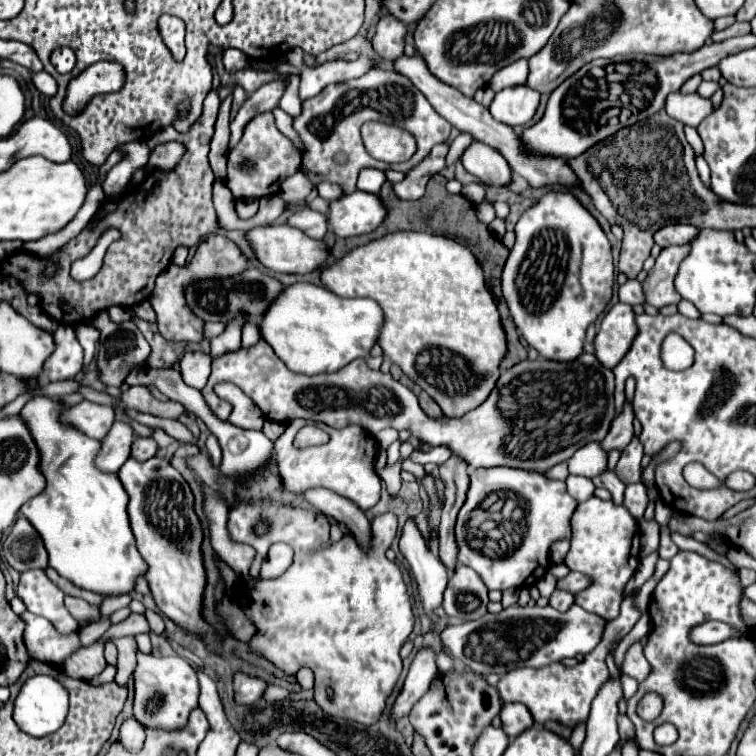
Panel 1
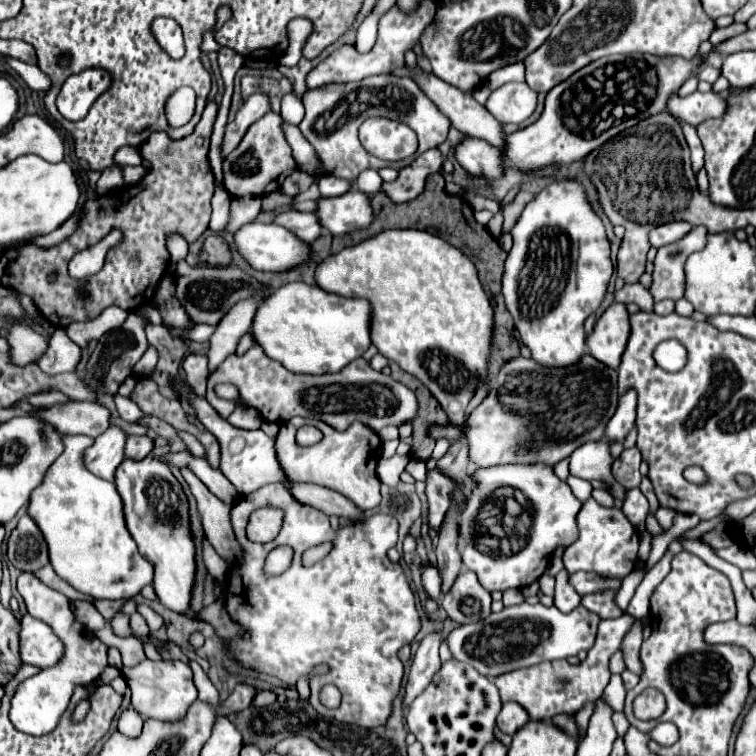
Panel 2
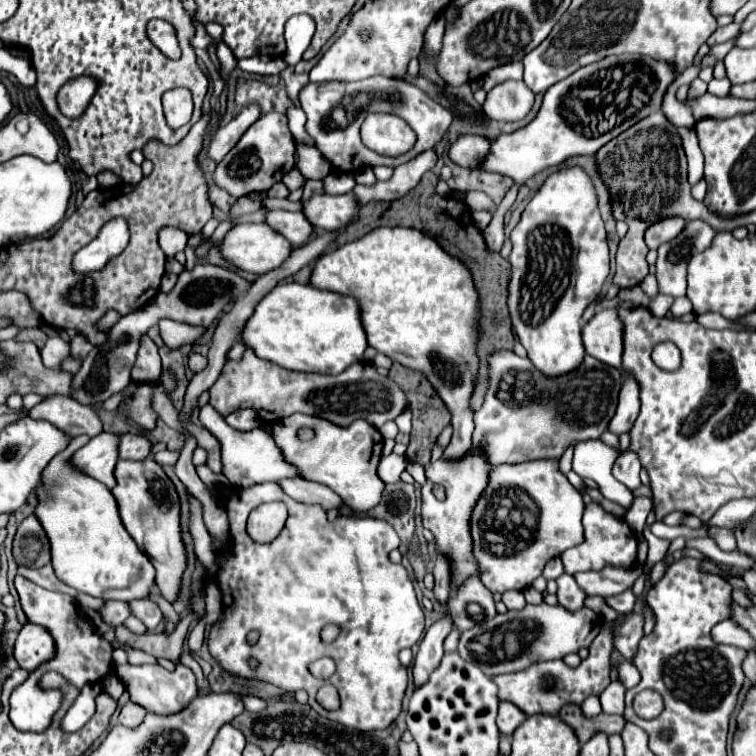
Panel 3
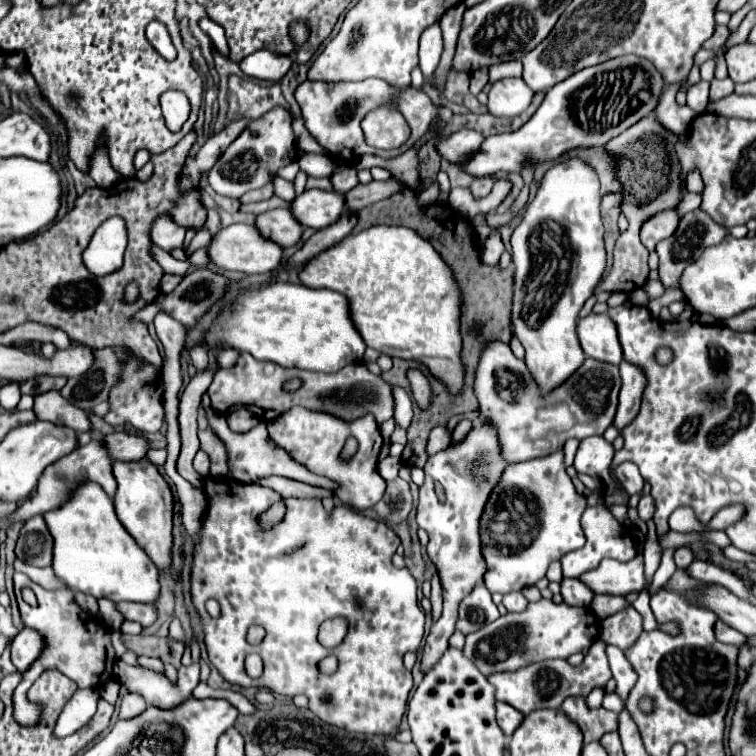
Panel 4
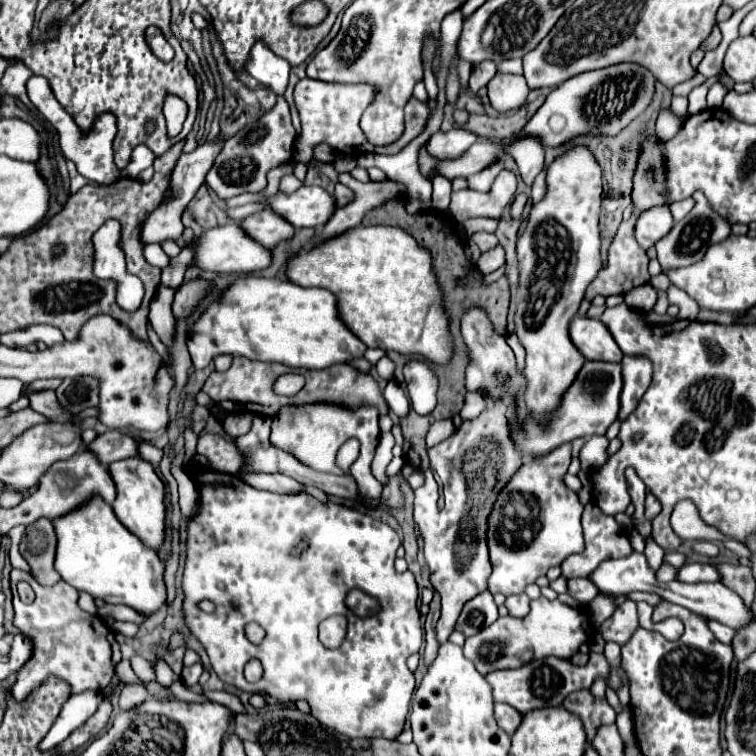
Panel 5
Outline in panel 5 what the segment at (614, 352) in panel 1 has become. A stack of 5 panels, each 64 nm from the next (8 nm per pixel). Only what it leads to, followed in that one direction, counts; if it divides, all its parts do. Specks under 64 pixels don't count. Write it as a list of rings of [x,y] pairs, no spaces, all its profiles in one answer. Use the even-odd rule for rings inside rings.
[[[576,316],[570,324],[570,338],[574,346],[584,354],[586,360],[604,360],[620,362],[622,352],[612,340],[612,332],[606,330],[606,324],[600,324],[598,318],[580,318]]]

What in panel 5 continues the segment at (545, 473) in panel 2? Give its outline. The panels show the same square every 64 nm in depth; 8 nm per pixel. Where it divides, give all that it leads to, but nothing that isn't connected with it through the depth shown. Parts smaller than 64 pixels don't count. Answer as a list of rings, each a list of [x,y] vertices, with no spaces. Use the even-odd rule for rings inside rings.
[[[562,444],[542,458],[522,462],[506,488],[500,490],[488,516],[488,550],[492,564],[488,590],[492,594],[522,594],[524,588],[544,576],[550,566],[560,566],[566,556],[584,548],[580,526],[584,504],[578,494],[564,484],[568,464],[570,444]]]

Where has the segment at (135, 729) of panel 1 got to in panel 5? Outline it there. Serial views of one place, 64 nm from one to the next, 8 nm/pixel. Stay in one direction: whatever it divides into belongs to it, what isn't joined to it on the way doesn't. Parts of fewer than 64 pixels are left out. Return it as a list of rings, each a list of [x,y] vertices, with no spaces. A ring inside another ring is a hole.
[[[126,684],[124,688],[122,688],[122,694],[120,694],[120,708],[122,710],[128,710],[128,708],[138,708],[144,700],[148,698],[148,694],[146,694],[146,690],[140,686],[130,686],[130,684]]]

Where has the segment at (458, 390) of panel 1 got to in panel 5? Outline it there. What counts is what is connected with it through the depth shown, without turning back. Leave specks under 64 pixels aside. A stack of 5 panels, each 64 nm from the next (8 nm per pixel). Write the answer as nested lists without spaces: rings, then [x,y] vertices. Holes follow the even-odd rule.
[[[358,226],[332,240],[314,246],[308,252],[300,252],[288,264],[288,278],[298,286],[318,286],[338,294],[340,316],[344,324],[368,346],[384,352],[400,352],[408,356],[422,356],[432,364],[446,366],[454,352],[454,338],[450,332],[450,320],[446,312],[446,300],[432,268],[432,254],[428,248],[420,248],[416,240],[402,228],[392,226]]]

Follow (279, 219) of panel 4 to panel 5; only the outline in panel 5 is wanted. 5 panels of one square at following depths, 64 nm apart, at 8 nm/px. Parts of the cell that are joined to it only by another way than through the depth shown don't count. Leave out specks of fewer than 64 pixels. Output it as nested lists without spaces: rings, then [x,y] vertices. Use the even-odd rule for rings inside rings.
[[[270,208],[248,216],[240,226],[264,248],[274,248],[280,242],[292,240],[296,232],[296,228],[288,224],[288,220],[284,220],[278,212],[272,212]]]

